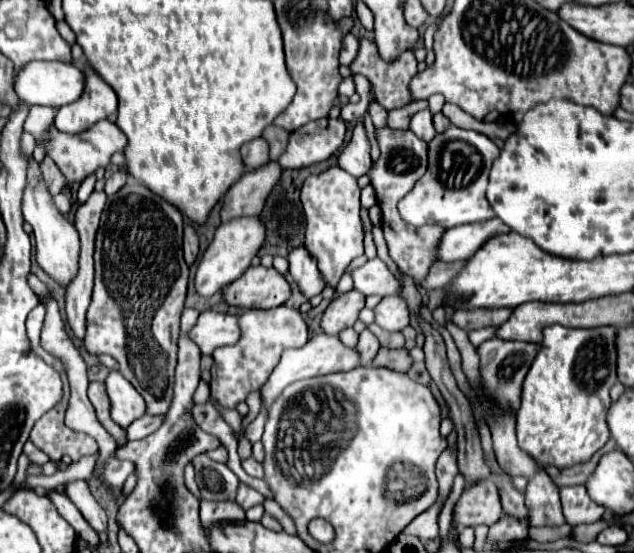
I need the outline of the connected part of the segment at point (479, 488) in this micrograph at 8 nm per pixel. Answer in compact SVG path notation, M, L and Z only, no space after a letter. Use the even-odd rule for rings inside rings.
M488 478L468 486L458 498L452 516L456 522L460 520L462 526L492 526L494 522L498 522L502 516L502 506L496 484Z

